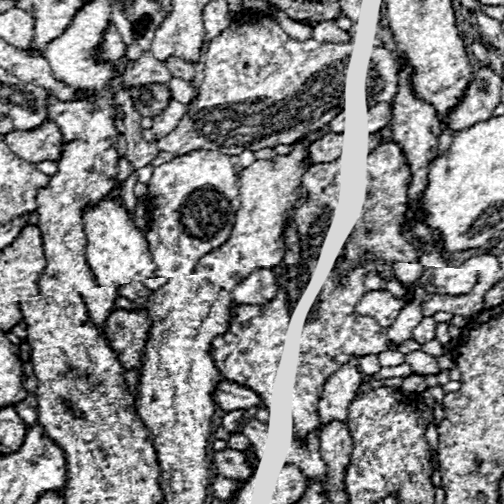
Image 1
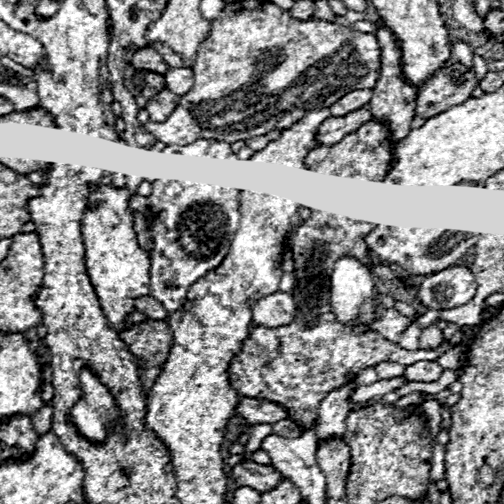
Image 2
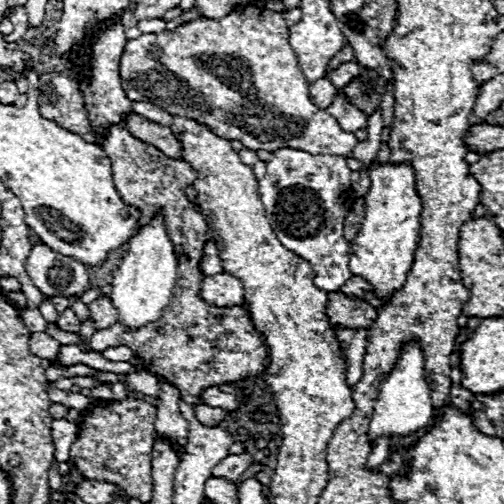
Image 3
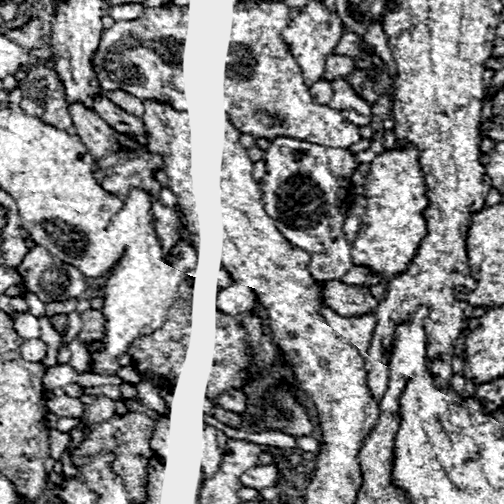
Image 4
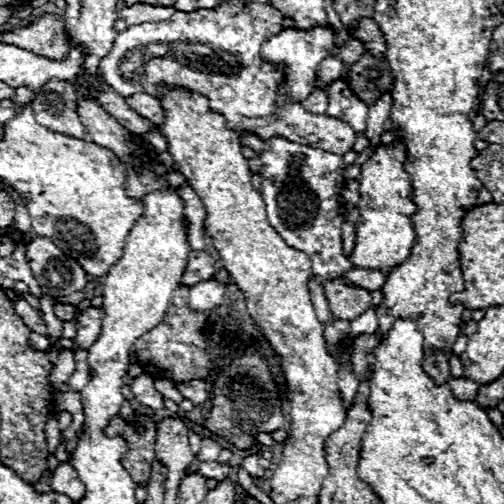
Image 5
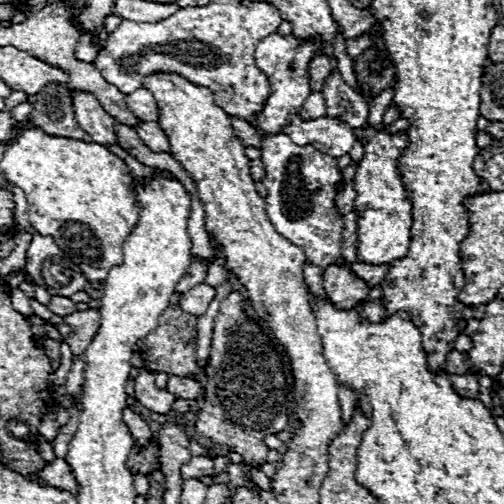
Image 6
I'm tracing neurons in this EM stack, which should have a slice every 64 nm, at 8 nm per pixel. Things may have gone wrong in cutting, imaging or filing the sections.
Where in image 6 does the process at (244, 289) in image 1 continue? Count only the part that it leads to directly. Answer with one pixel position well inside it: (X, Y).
(195, 302)

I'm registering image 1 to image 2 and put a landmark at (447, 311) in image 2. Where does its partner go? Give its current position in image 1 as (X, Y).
(447, 298)

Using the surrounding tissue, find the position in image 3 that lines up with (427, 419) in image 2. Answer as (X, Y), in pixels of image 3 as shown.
(75, 406)

